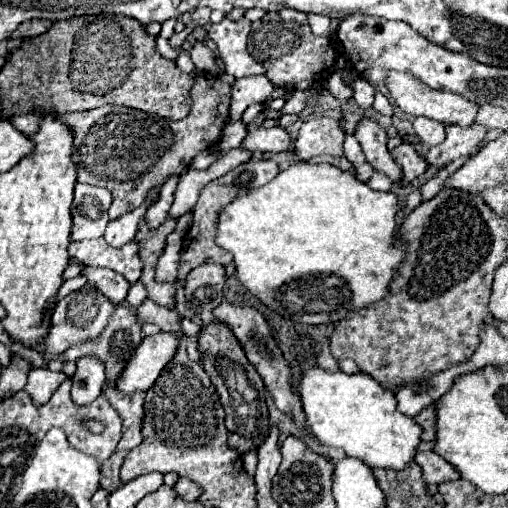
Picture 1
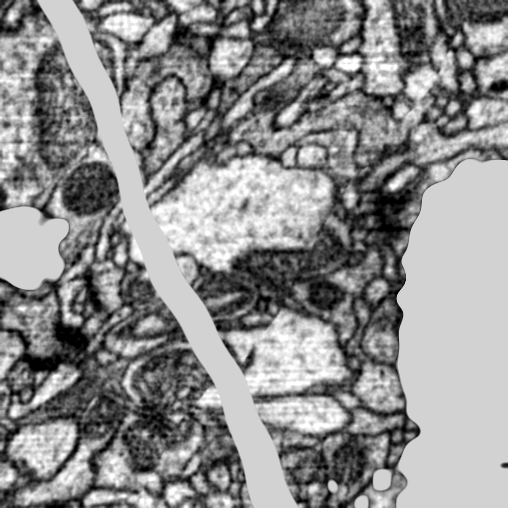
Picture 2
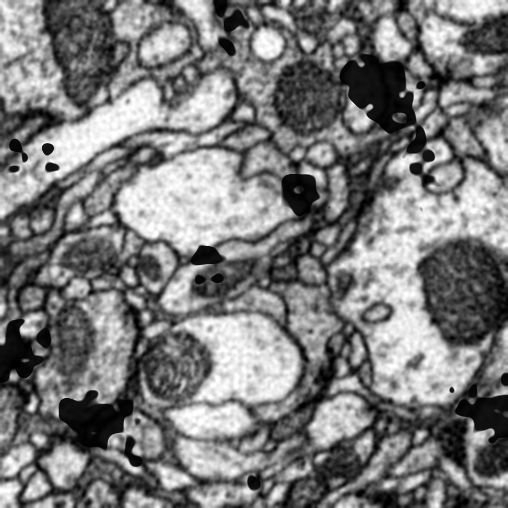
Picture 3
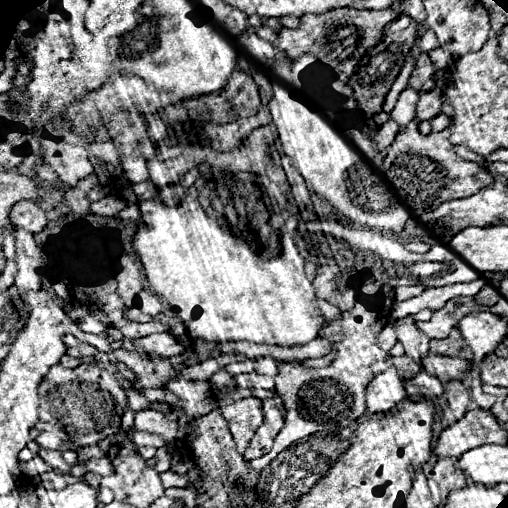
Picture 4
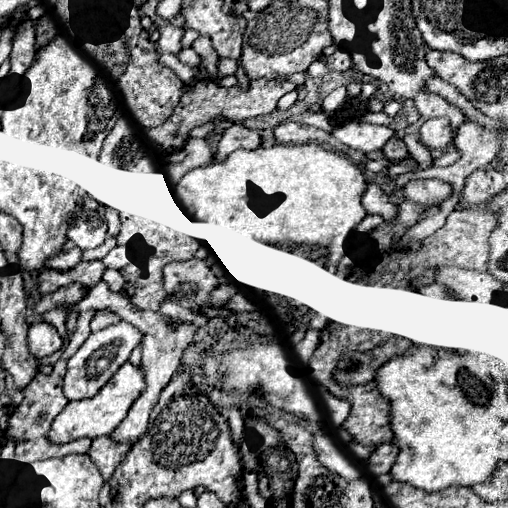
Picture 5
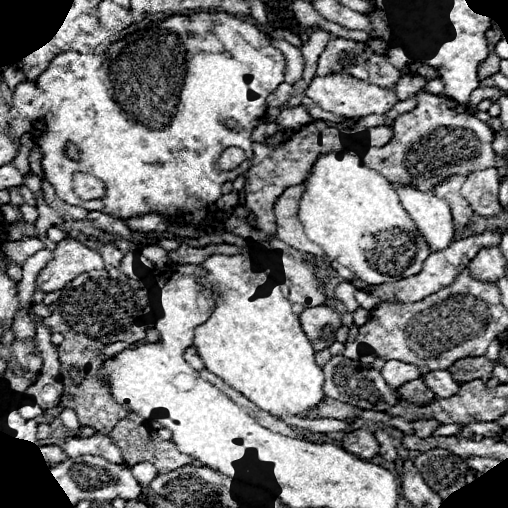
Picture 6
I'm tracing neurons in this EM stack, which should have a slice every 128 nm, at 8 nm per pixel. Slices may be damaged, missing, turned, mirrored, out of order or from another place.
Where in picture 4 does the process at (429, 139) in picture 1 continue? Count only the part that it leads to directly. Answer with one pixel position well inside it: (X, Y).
(28, 214)

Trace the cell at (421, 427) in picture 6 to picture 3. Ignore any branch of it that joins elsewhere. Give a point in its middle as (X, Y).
(0, 295)

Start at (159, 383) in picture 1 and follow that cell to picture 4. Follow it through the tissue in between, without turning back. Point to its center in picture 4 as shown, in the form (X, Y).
(420, 172)

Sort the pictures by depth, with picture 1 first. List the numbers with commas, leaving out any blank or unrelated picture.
1, 5, 4, 2, 3, 6

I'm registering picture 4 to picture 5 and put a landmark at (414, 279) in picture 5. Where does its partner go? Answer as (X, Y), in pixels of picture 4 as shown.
(155, 113)

